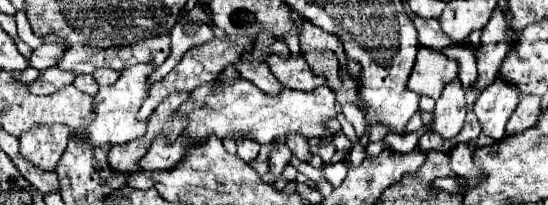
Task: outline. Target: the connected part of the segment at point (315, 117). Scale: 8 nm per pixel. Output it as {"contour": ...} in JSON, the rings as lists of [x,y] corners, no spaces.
{"contour":[[[237,78],[235,82],[219,82],[219,88],[195,88],[189,94],[189,100],[183,102],[175,116],[187,118],[189,124],[177,136],[177,140],[169,140],[163,132],[151,142],[147,154],[139,160],[139,170],[171,170],[175,168],[189,148],[203,144],[209,136],[231,136],[231,138],[251,138],[253,142],[265,146],[277,142],[281,136],[291,132],[301,134],[303,138],[323,138],[329,136],[331,130],[325,126],[331,116],[335,116],[335,94],[329,86],[321,86],[315,92],[295,92],[285,88],[279,96],[269,96],[261,92],[255,84]]]}

